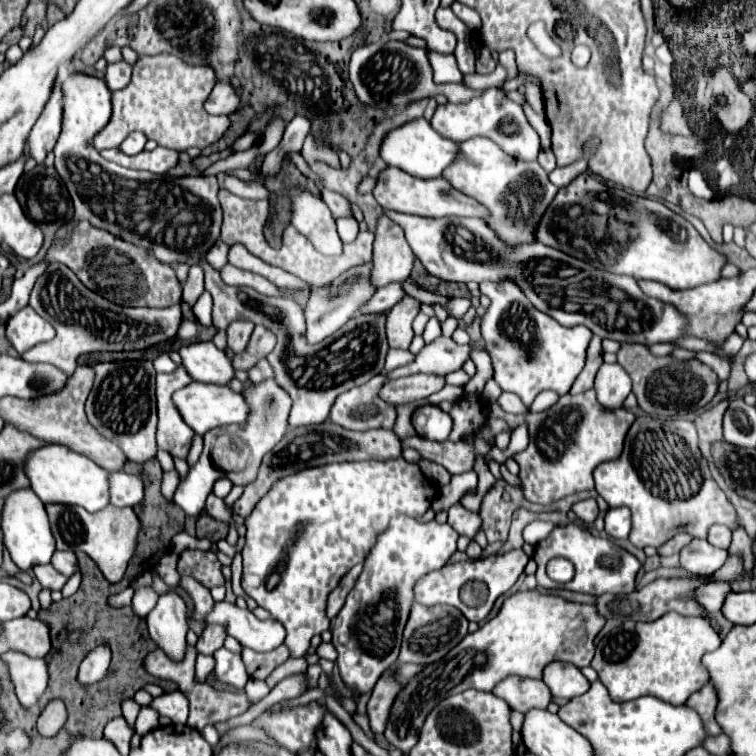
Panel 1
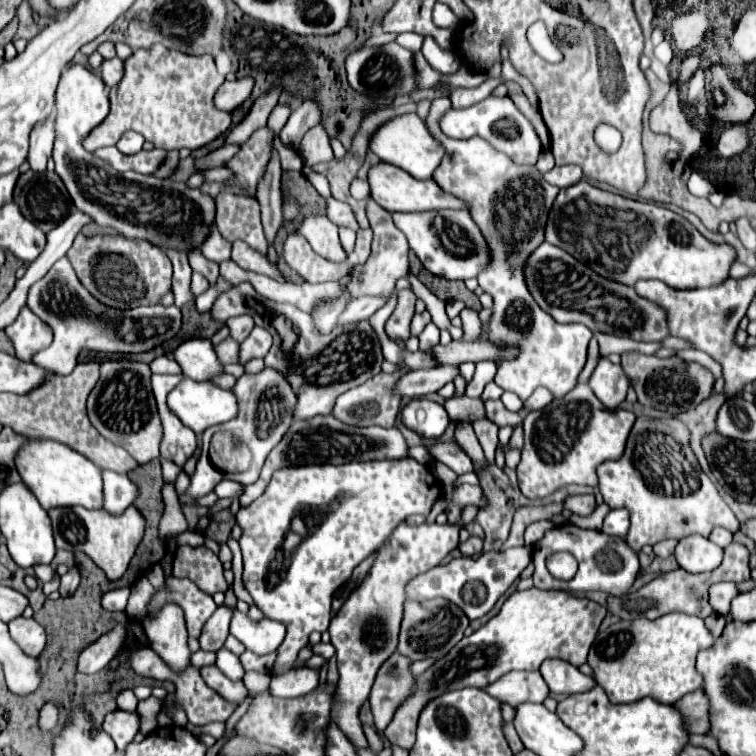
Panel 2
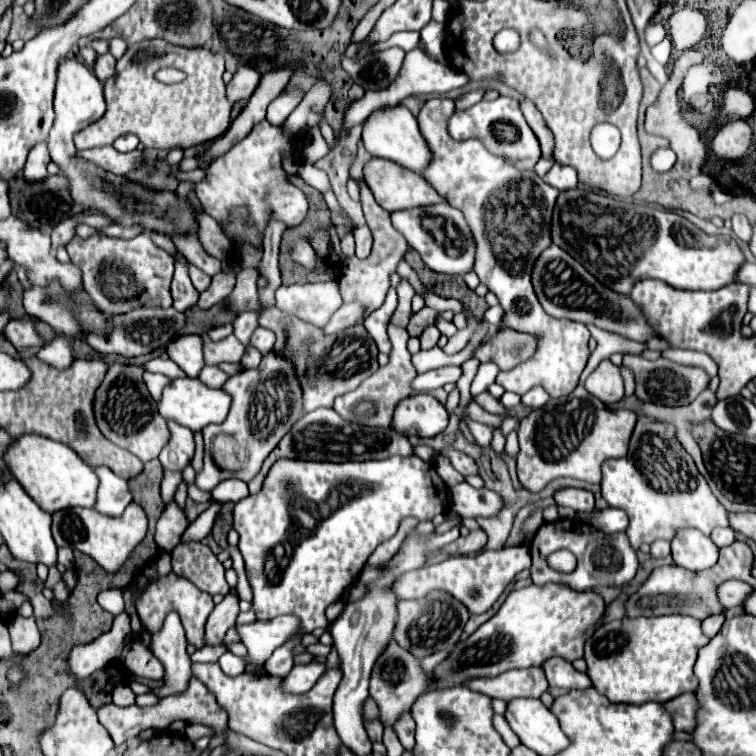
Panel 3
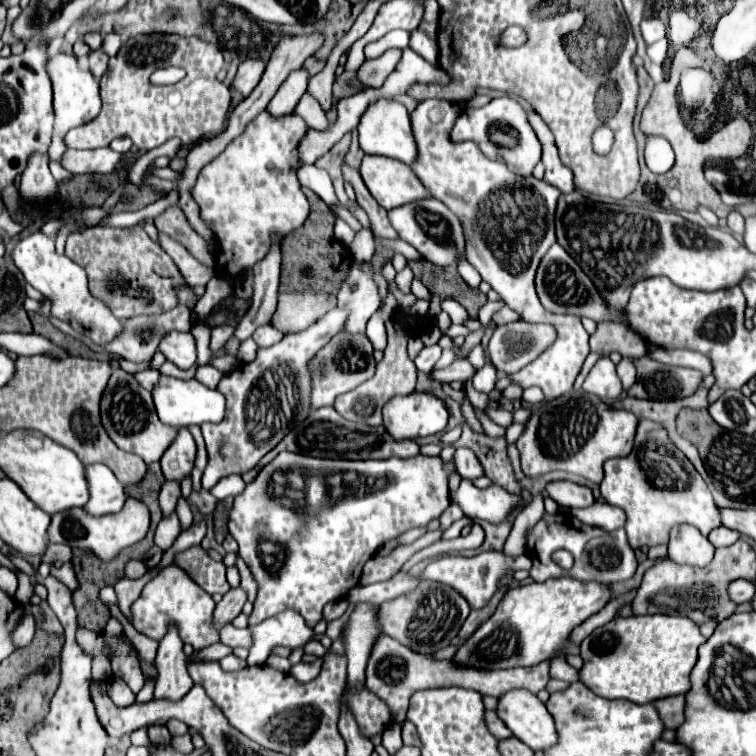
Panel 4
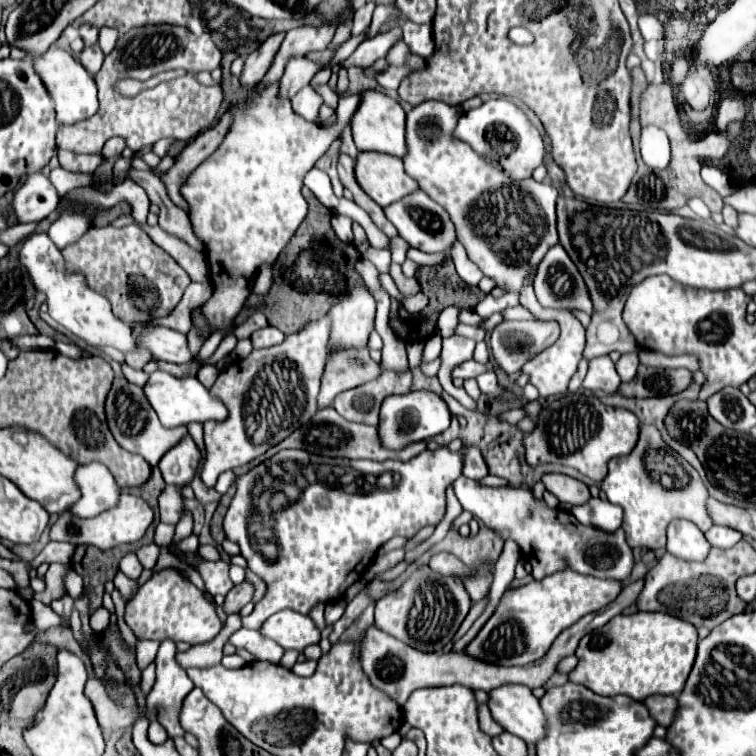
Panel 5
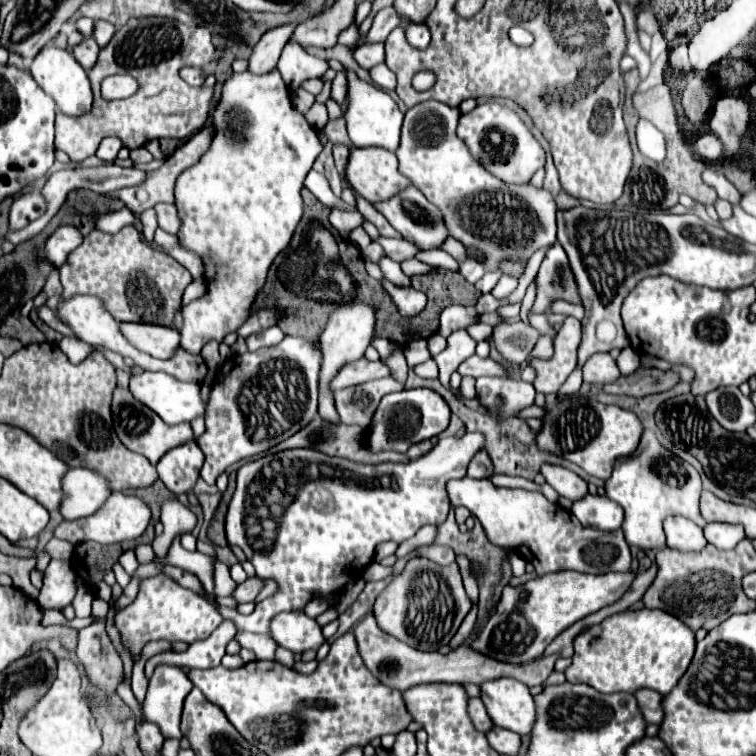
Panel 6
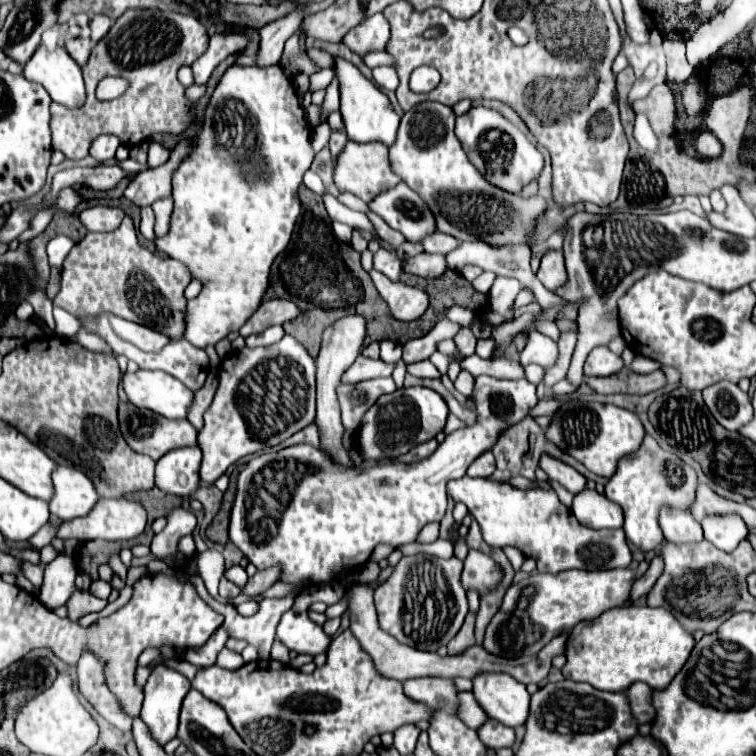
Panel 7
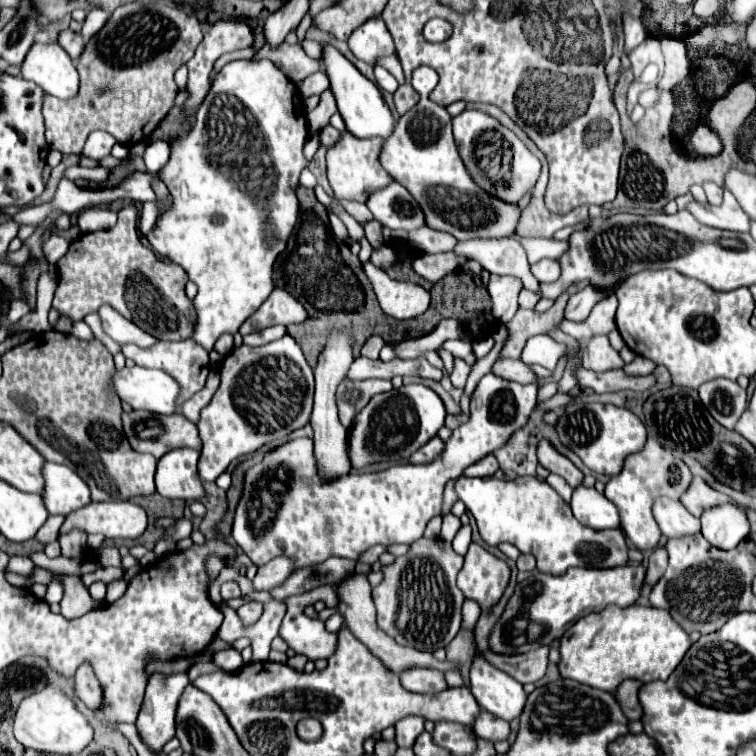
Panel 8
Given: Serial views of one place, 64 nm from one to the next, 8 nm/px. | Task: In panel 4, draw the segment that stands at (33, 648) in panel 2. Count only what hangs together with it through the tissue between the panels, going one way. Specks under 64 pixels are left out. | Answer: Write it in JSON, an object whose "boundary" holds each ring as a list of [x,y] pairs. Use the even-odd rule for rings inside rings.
{"boundary":[[[24,616],[16,628],[16,634],[14,634],[14,644],[18,648],[24,648],[28,642],[32,642],[34,638],[34,632],[36,632],[36,620],[32,616]]]}

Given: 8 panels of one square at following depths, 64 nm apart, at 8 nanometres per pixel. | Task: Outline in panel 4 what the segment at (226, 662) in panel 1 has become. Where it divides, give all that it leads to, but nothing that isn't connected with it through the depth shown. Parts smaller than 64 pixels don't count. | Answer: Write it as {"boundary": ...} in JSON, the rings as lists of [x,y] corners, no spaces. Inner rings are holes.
{"boundary":[[[230,654],[230,656],[226,656],[226,658],[220,660],[220,666],[222,666],[224,670],[228,670],[228,672],[234,672],[234,670],[242,670],[242,668],[246,668],[246,660],[242,660],[242,658]]]}

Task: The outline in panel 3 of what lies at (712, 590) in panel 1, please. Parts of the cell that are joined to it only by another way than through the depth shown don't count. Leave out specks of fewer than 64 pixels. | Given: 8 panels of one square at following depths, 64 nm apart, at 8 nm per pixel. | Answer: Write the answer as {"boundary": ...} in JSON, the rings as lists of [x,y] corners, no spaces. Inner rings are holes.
{"boundary":[[[728,580],[718,588],[718,598],[722,606],[728,610],[734,606],[740,606],[746,600],[746,596],[750,596],[750,592],[752,592],[750,584],[742,580]]]}

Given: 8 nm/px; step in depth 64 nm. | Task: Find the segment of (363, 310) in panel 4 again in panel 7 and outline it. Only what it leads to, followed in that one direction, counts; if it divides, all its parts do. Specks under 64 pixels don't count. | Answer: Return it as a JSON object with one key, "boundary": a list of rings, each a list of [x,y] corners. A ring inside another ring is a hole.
{"boundary":[[[344,316],[326,328],[324,338],[322,338],[322,348],[316,358],[316,418],[314,418],[314,424],[320,428],[320,436],[324,436],[324,448],[320,450],[332,456],[336,464],[344,464],[344,466],[352,466],[352,458],[348,456],[348,452],[344,452],[344,448],[340,448],[340,436],[344,436],[344,426],[340,422],[336,388],[340,384],[340,376],[352,366],[352,362],[360,354],[364,336],[366,336],[366,320],[362,316]]]}

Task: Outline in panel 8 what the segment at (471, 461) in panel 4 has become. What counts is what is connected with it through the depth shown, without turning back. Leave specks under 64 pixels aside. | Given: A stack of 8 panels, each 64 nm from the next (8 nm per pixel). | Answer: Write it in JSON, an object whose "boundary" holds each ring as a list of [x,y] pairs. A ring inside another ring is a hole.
{"boundary":[[[488,454],[482,460],[478,460],[472,466],[468,466],[464,470],[464,476],[480,476],[480,478],[486,478],[486,476],[494,476],[496,470],[498,470],[498,460],[494,458],[494,454]]]}

